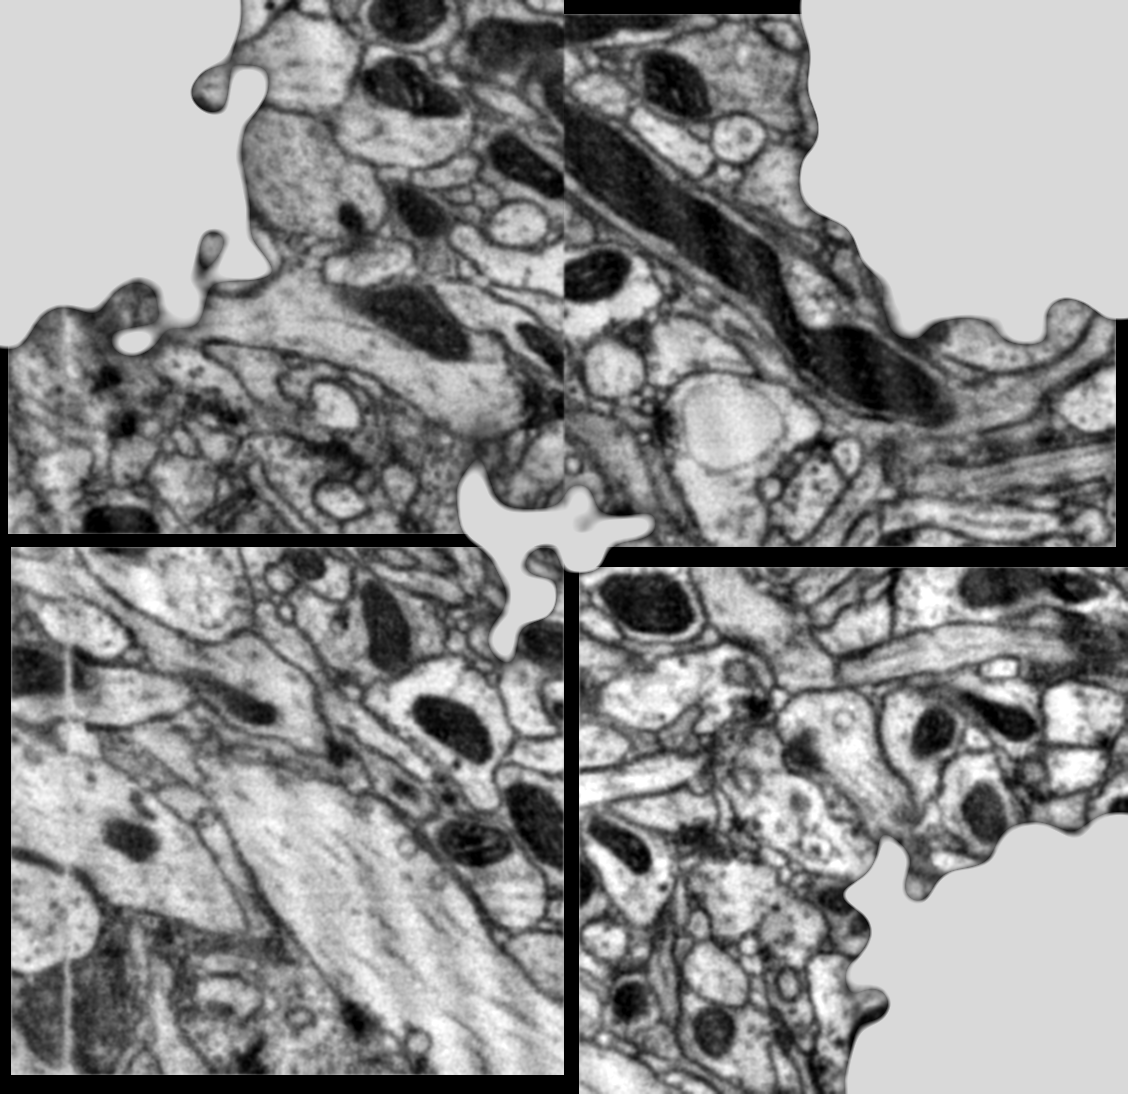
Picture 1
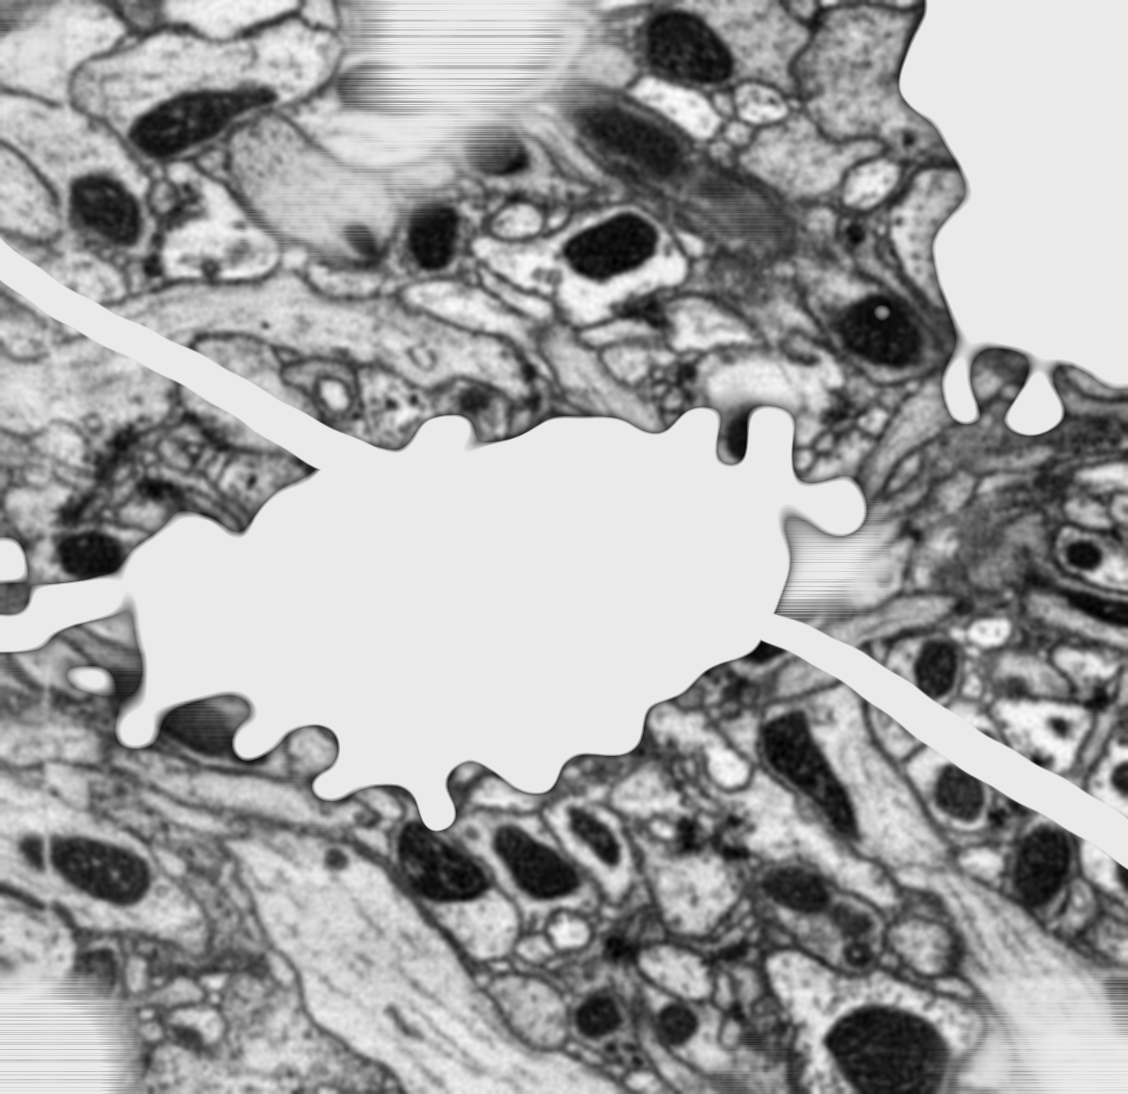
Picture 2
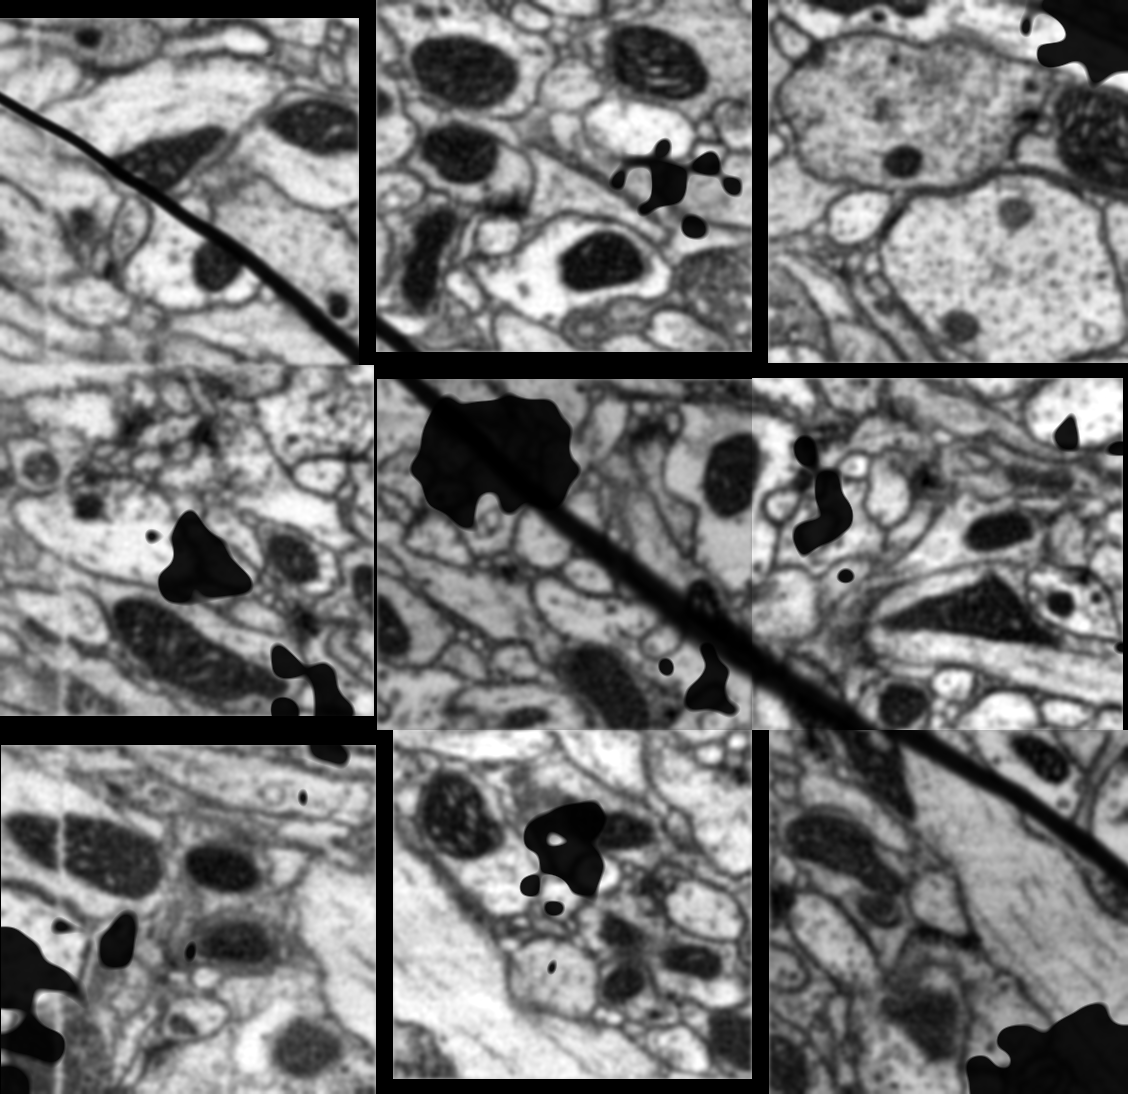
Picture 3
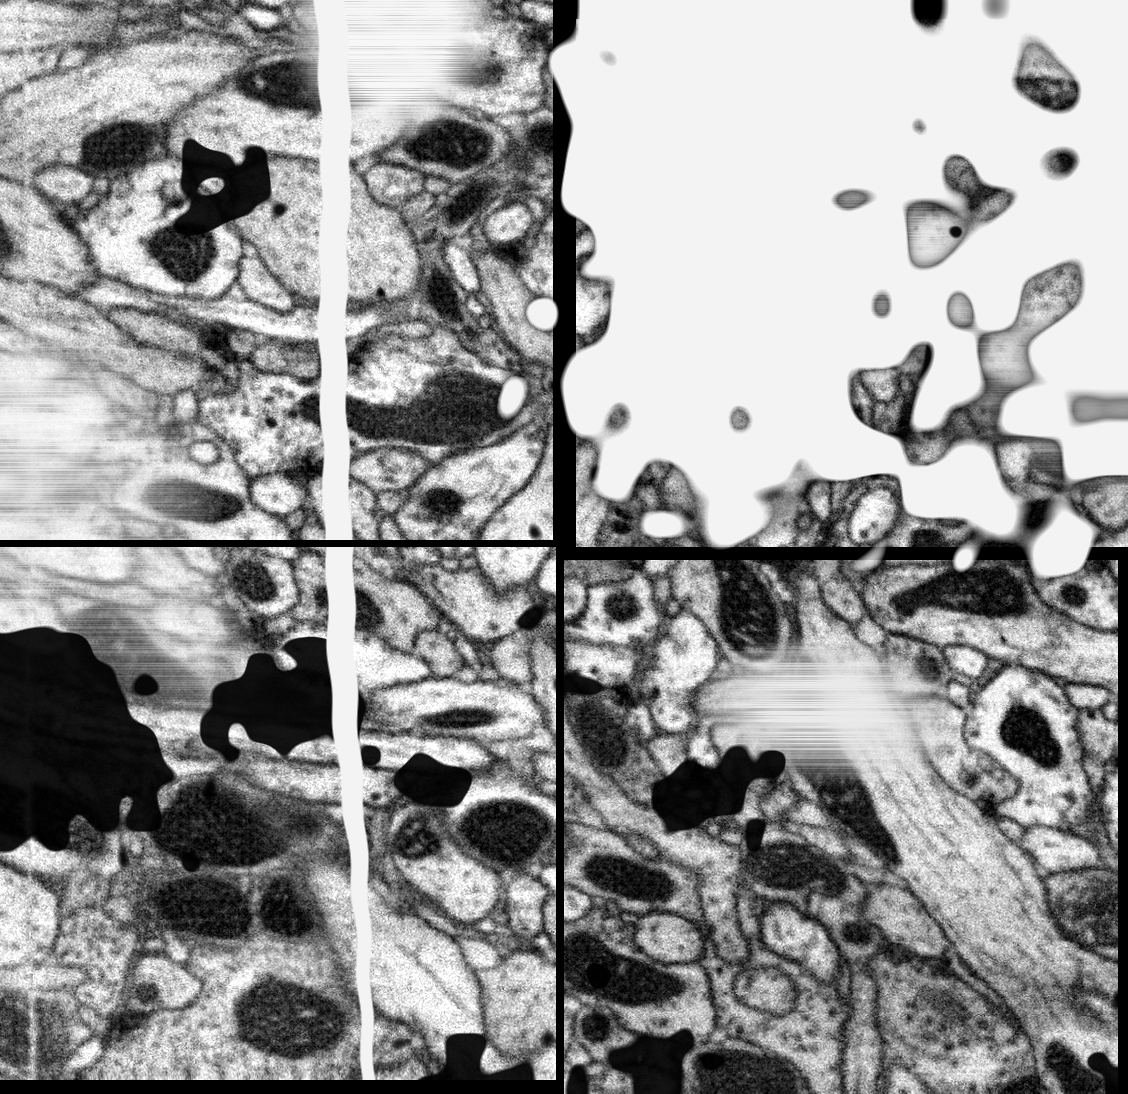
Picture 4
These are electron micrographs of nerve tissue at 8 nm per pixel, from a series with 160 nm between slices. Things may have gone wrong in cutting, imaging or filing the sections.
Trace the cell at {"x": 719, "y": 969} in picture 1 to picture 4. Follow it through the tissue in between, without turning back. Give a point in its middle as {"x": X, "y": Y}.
{"x": 671, "y": 939}

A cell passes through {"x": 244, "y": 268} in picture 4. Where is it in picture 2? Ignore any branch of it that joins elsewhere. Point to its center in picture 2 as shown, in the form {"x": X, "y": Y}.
{"x": 357, "y": 284}

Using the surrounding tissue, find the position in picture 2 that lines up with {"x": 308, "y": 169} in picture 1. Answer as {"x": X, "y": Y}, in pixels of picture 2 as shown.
{"x": 306, "y": 171}

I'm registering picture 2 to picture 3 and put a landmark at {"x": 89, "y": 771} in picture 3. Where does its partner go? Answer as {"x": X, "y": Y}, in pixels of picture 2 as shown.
{"x": 73, "y": 784}

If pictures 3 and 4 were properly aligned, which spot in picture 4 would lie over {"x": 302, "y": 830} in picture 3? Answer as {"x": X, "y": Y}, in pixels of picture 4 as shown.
{"x": 274, "y": 808}

